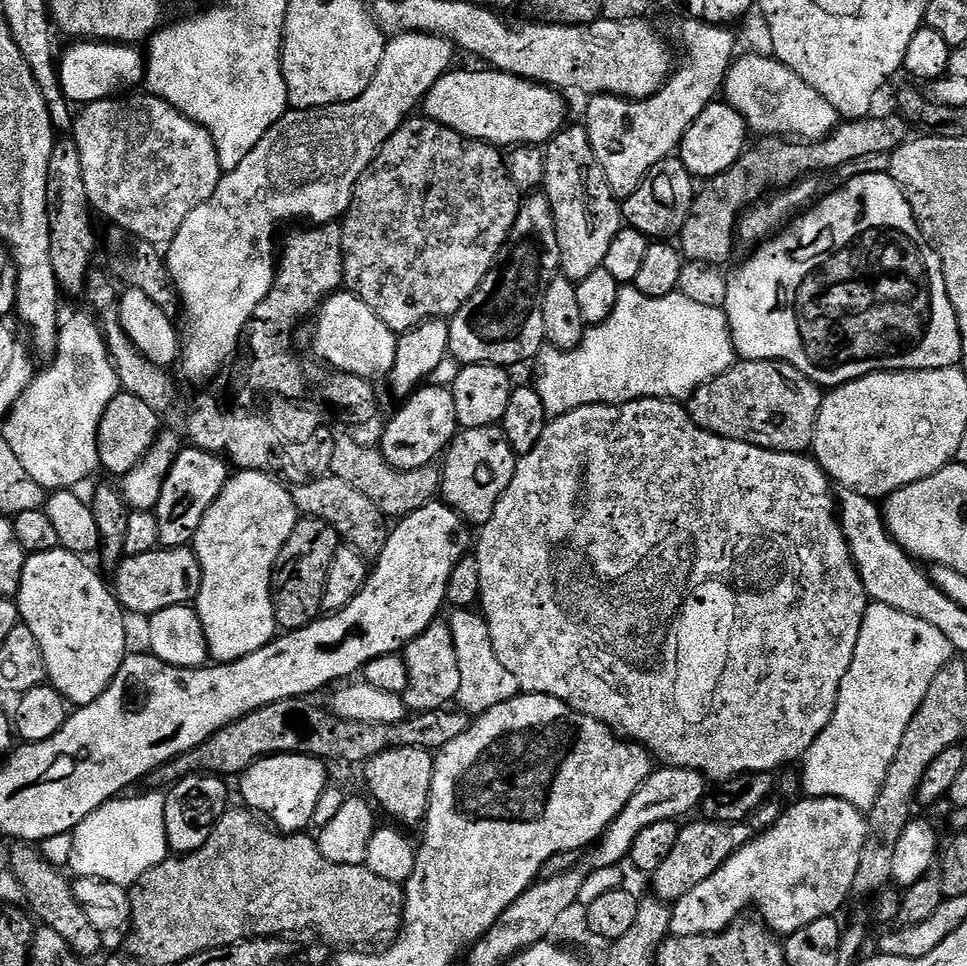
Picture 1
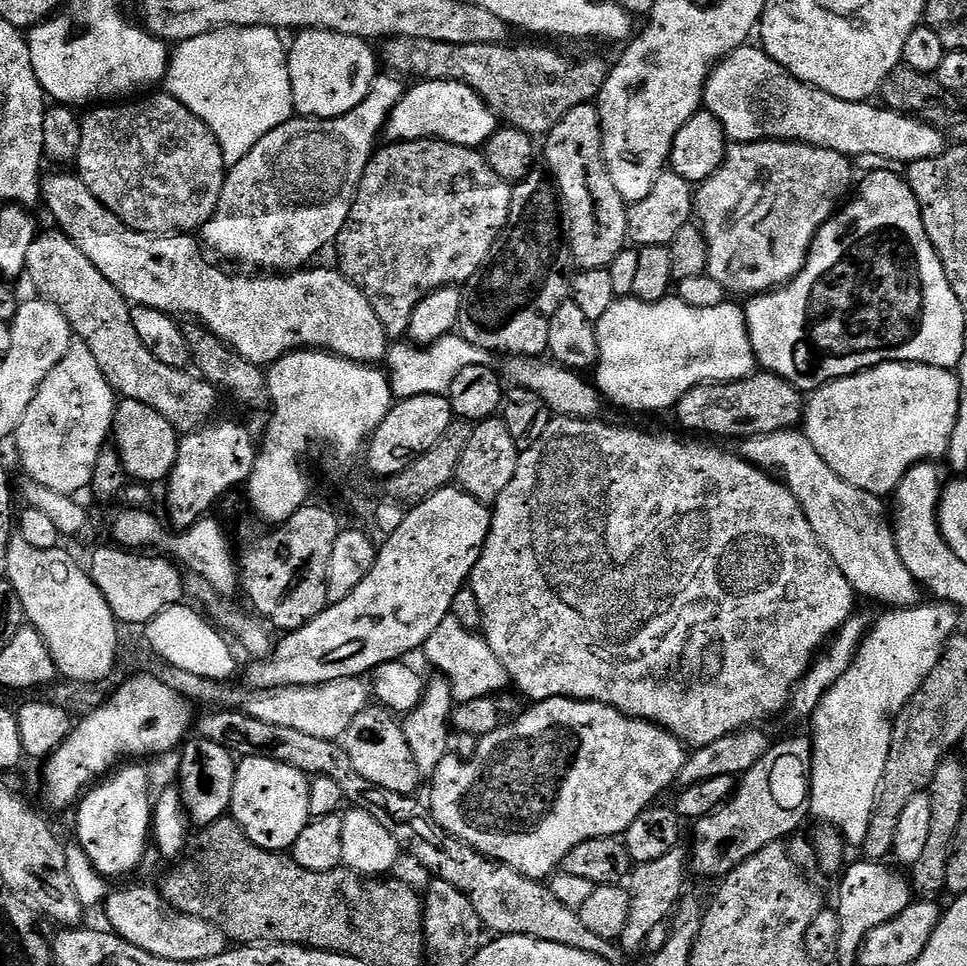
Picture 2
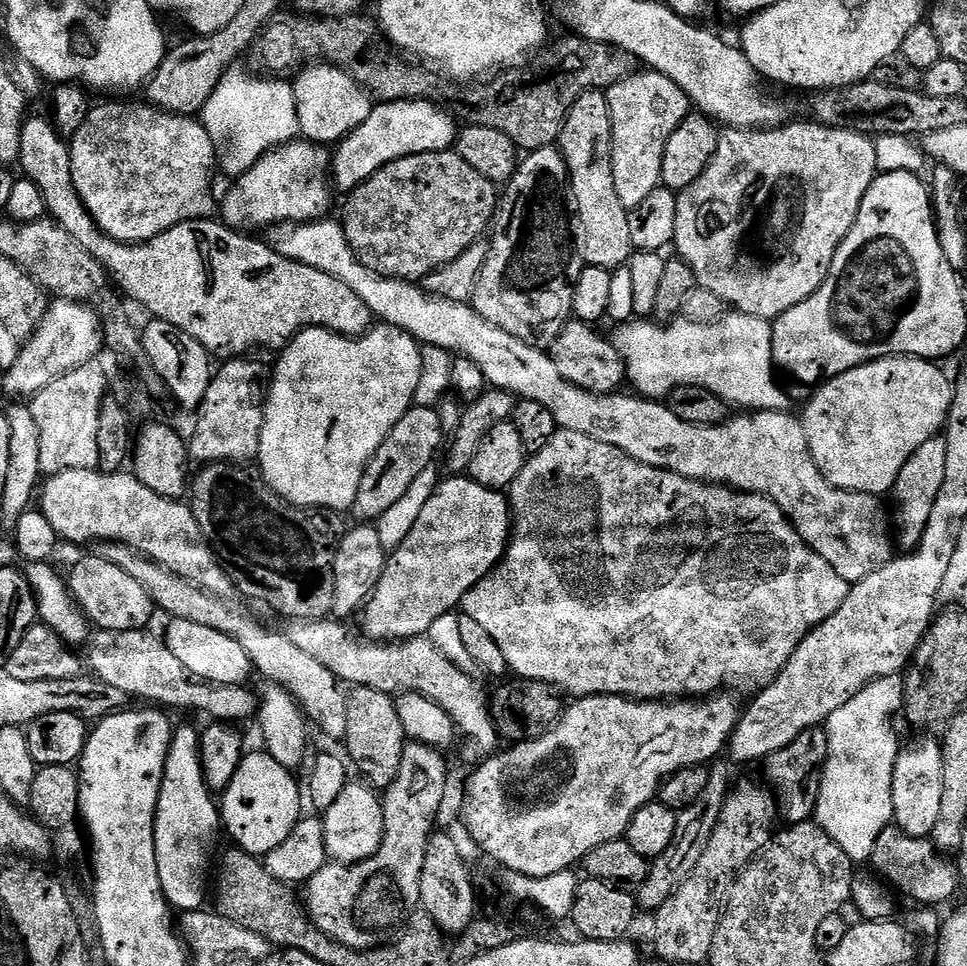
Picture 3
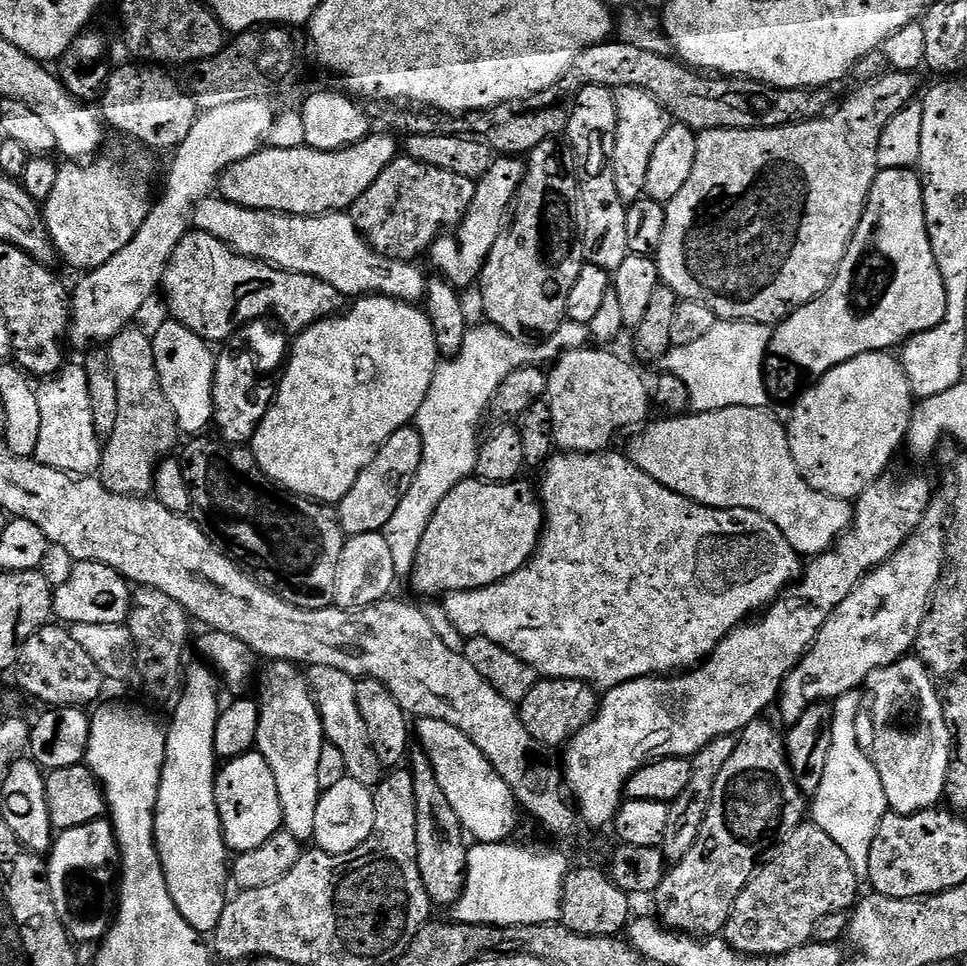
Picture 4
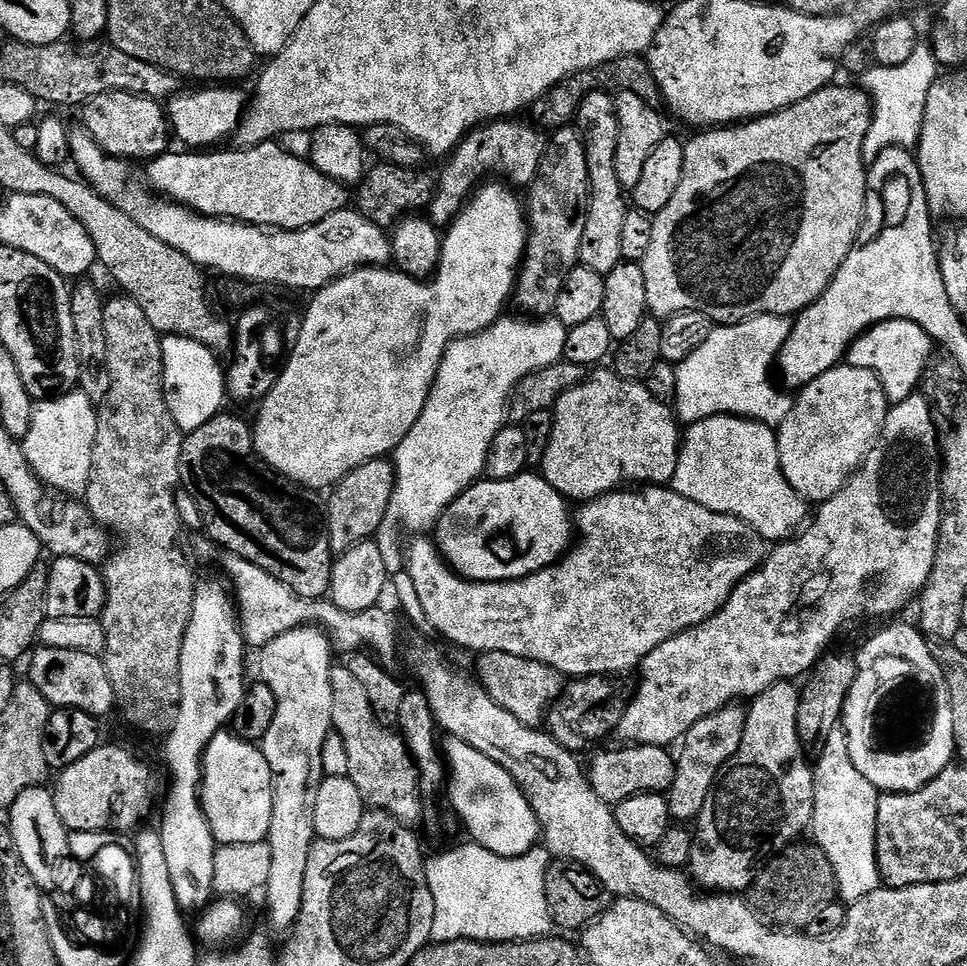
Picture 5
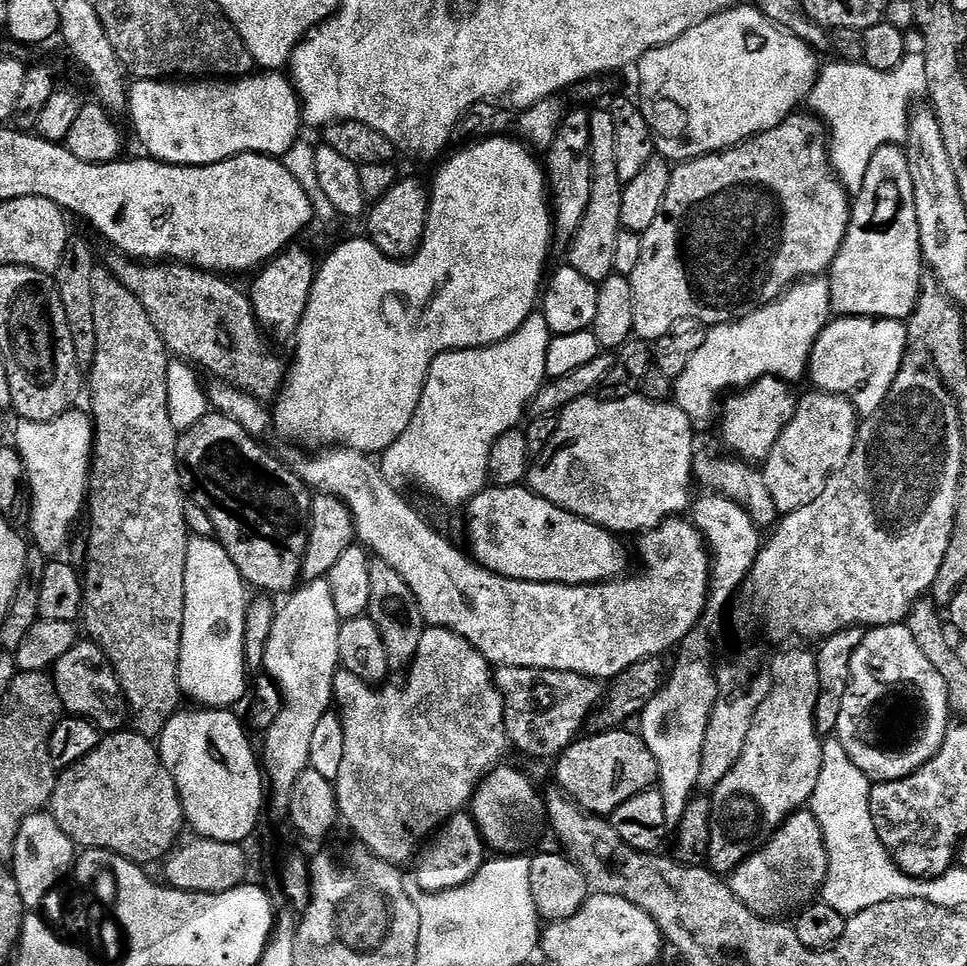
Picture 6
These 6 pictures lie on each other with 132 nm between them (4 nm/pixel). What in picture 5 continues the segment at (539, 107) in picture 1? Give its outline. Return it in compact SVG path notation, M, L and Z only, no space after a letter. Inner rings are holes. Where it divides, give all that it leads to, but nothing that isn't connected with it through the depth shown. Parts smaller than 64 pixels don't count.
M269 142L253 148L236 148L232 152L224 150L169 150L157 156L147 165L146 180L159 195L184 207L199 212L201 216L218 216L229 220L240 220L244 224L256 224L259 228L285 228L293 232L306 226L314 226L330 214L349 207L350 192L345 185L326 178L308 160L291 156L287 147Z

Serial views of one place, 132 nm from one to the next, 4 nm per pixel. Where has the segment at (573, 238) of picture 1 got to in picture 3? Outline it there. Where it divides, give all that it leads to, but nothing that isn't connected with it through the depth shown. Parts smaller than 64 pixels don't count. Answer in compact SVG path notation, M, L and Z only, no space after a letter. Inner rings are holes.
M603 91L584 92L582 98L570 106L558 147L570 177L570 200L574 205L574 244L579 259L581 256L589 268L615 270L625 267L634 249L630 242L629 209L622 206L618 190L614 190L612 115L608 97Z

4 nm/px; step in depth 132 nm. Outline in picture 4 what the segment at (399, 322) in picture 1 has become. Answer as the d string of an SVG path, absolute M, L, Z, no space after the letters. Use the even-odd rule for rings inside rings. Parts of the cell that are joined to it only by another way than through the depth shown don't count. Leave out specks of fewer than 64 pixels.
M400 154L374 178L374 186L352 204L350 215L366 243L378 254L415 261L420 258L416 256L427 253L439 236L462 222L475 193L475 180L450 174L450 170L438 170L438 166L419 164Z

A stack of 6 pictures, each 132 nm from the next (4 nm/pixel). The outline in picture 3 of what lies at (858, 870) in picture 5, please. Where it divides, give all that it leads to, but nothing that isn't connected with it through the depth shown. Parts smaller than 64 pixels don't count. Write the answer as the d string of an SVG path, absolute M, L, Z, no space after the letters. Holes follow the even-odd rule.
M899 675L870 682L846 706L838 706L826 722L828 760L820 780L815 823L853 862L871 861L878 834L893 823L892 783L902 743L892 729L892 715L904 707L904 682Z

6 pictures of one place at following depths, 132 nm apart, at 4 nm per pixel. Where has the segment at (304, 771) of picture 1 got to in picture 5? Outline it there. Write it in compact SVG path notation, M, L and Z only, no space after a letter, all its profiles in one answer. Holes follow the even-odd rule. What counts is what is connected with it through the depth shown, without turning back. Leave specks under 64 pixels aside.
M222 730L209 742L204 751L204 774L200 777L200 806L217 845L249 844L265 842L270 830L270 818L274 818L274 794L272 771L263 751L257 745L239 740L231 731Z

